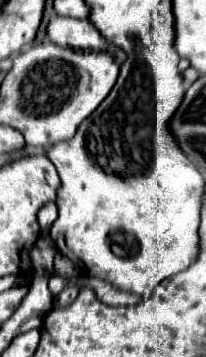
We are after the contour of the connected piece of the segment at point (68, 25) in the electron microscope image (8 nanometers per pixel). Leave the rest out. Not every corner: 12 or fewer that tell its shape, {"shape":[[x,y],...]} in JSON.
{"shape":[[53,16],[47,36],[73,50],[113,50],[111,46],[89,20]]}

